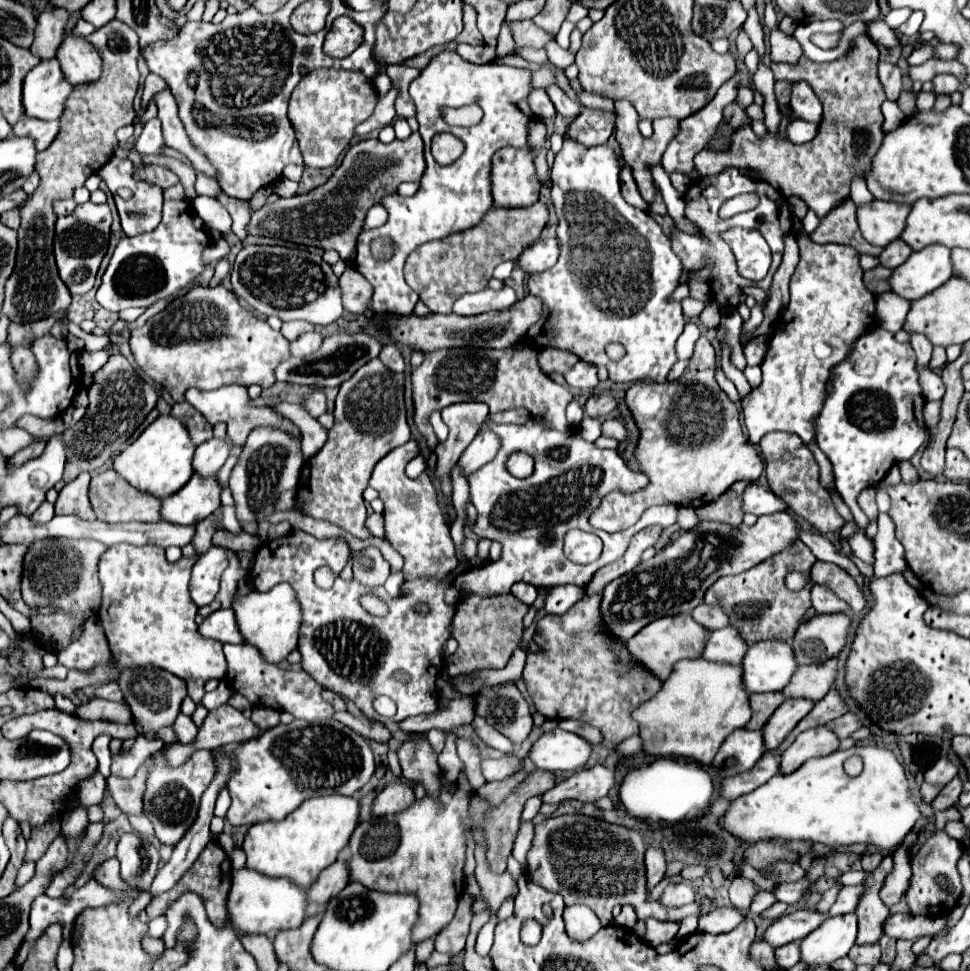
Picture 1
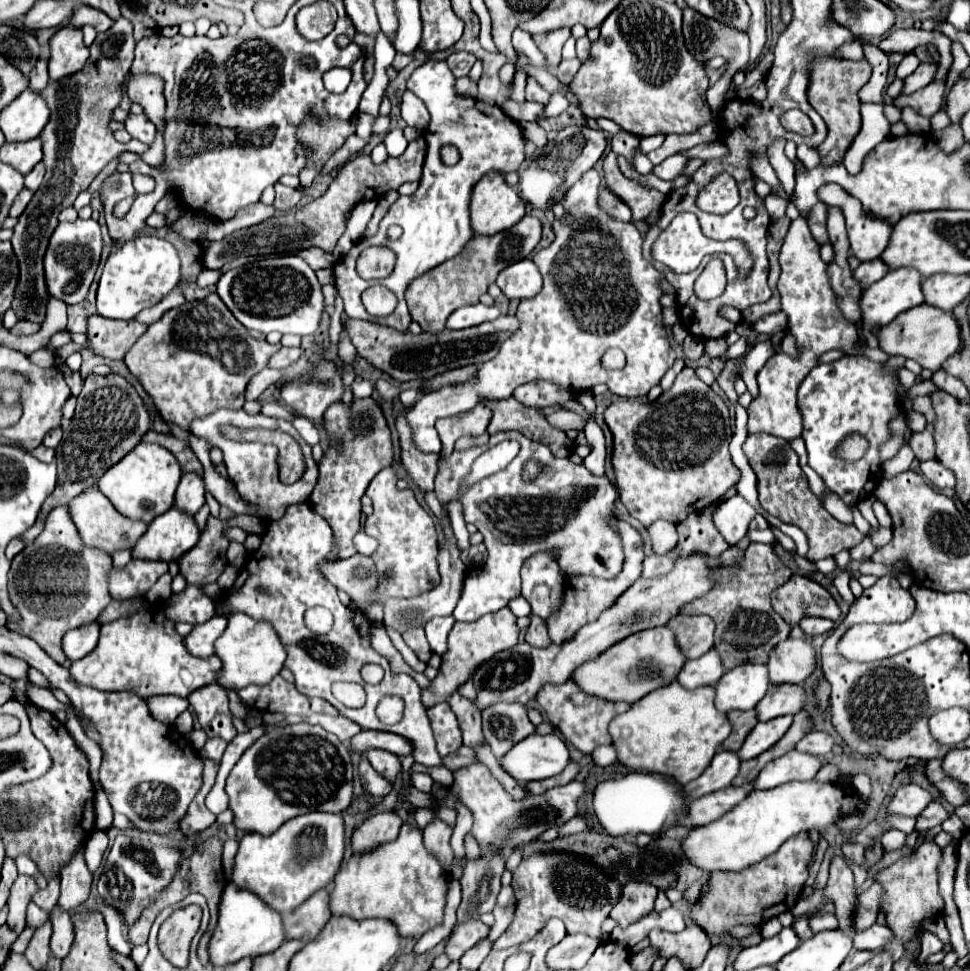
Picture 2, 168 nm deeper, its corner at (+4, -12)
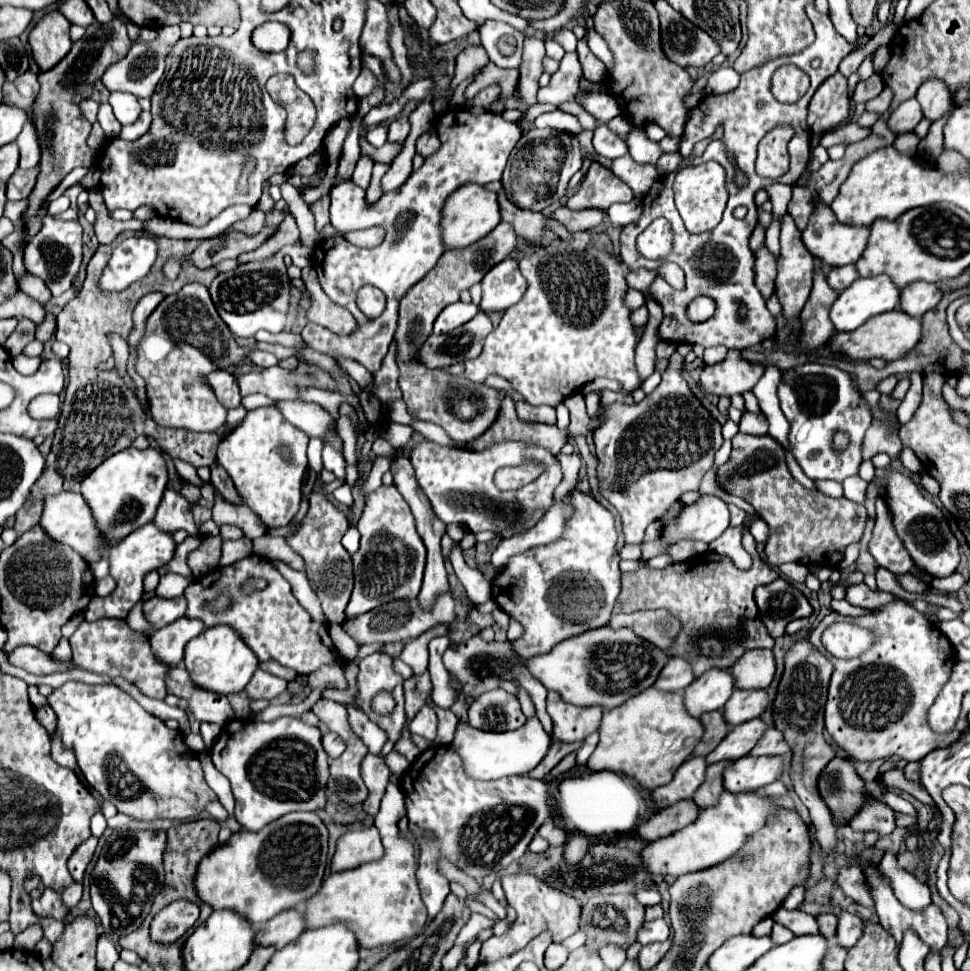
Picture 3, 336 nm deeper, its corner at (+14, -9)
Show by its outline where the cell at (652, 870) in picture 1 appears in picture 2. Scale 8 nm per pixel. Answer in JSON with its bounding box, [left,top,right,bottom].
[610,882,658,928]

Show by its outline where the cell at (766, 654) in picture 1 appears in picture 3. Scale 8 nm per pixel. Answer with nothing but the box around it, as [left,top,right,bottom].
[684,669,734,717]

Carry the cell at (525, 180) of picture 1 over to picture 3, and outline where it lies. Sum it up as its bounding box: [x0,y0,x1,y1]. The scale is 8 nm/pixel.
[442,185,500,249]

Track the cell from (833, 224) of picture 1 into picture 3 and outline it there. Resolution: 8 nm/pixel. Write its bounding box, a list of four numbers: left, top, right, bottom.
[788,185,814,231]

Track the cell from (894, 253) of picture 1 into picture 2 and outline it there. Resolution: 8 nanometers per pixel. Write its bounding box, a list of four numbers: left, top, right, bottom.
[854,258,888,286]

